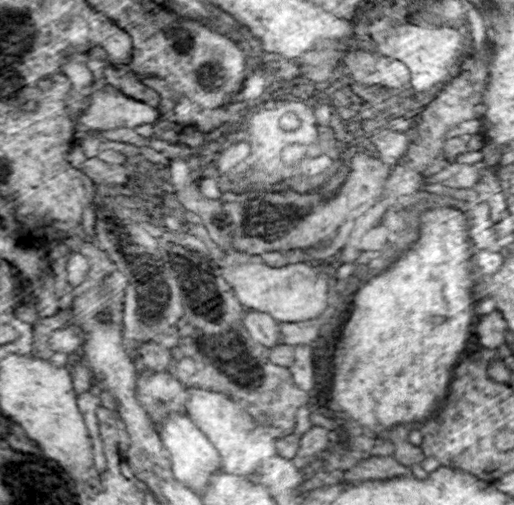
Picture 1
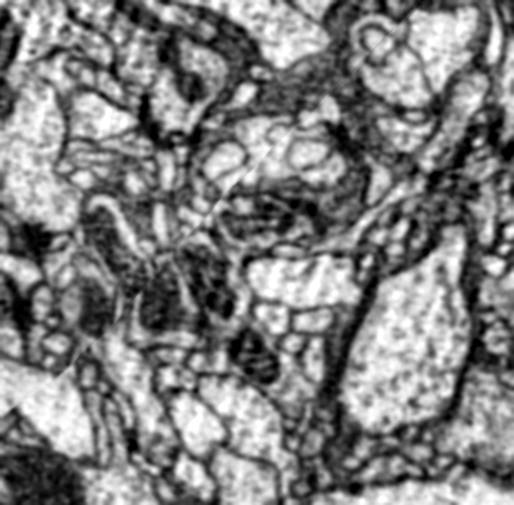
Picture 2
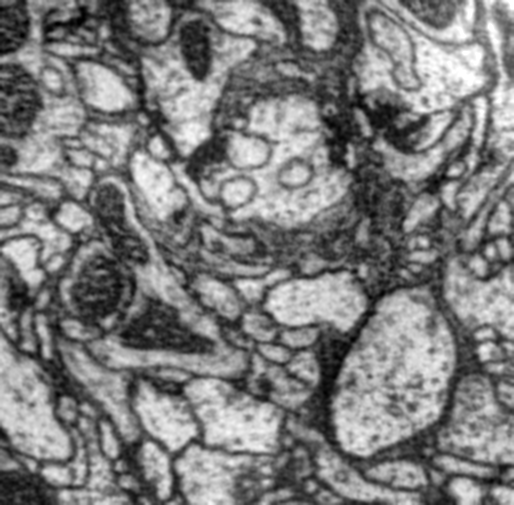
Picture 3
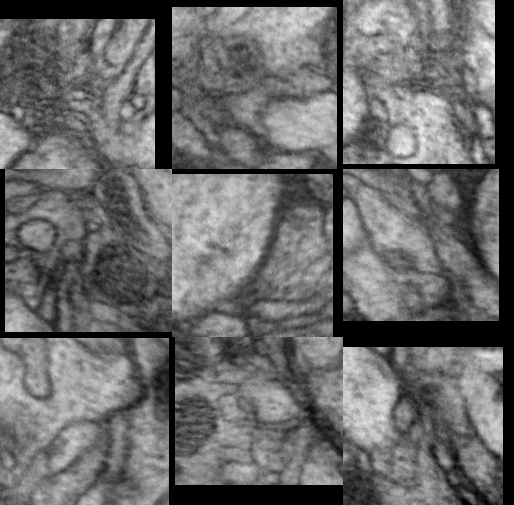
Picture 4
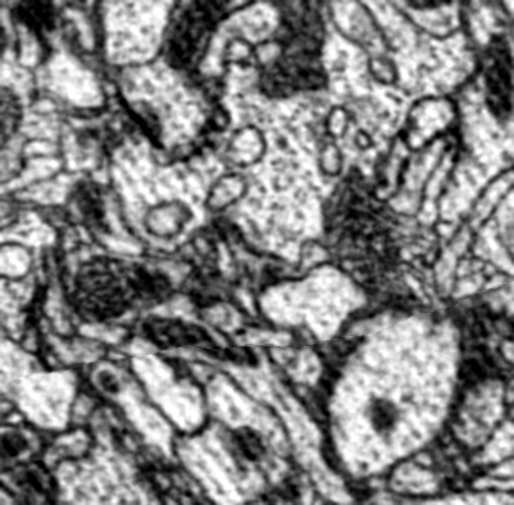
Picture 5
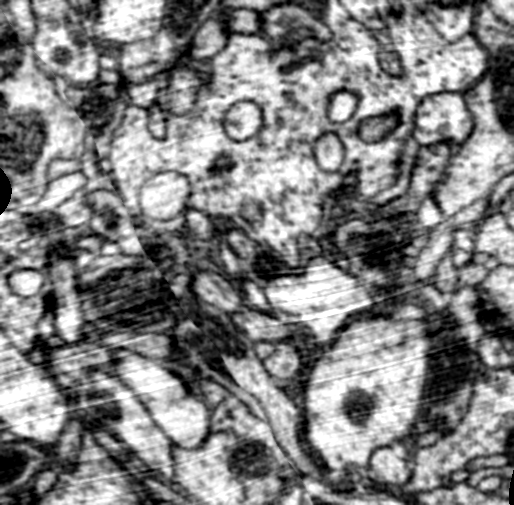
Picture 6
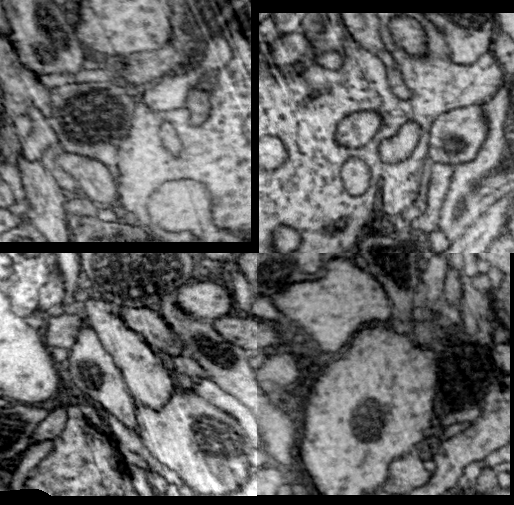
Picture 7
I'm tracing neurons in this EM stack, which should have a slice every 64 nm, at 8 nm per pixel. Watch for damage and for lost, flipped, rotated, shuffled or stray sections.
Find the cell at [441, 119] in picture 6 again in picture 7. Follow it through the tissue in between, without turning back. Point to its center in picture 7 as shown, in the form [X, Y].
[456, 138]

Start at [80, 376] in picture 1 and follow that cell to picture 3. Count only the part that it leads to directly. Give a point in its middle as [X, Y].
[67, 409]

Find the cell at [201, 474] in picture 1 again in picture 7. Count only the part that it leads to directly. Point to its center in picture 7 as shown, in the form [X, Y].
[143, 373]

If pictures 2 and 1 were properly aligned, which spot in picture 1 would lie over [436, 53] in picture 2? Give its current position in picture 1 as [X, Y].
[423, 66]

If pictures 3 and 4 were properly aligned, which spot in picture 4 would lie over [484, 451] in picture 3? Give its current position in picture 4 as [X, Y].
[302, 288]

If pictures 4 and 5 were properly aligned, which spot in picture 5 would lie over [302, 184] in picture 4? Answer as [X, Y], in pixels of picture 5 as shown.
[484, 354]

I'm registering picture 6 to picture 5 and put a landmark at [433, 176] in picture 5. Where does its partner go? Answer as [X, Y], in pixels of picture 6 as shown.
[438, 172]

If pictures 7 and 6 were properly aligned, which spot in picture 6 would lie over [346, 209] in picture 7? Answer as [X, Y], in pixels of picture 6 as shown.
[315, 186]

